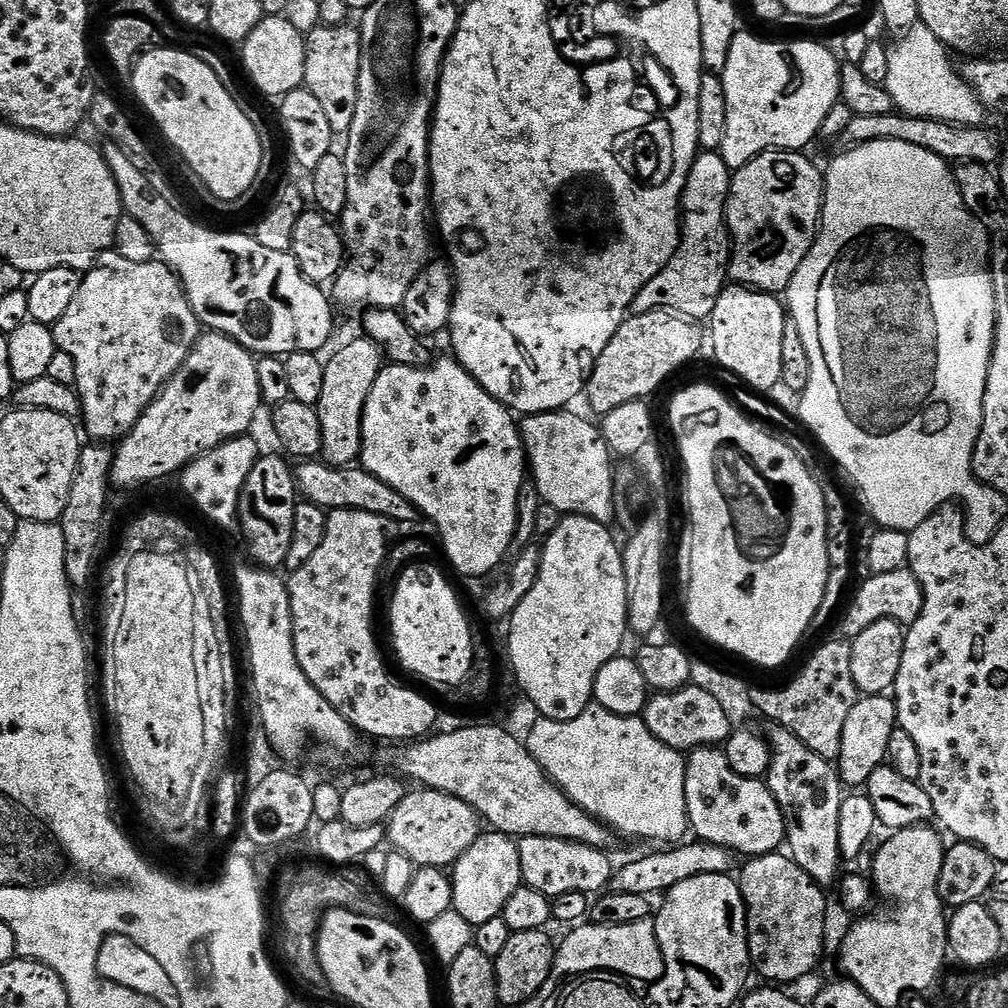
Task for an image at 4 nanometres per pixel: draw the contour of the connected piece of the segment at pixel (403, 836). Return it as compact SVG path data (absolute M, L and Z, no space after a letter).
M431 790L416 791L420 792L409 791L402 798L402 802L398 802L398 810L394 810L394 814L388 819L386 825L387 843L392 844L391 847L395 851L406 854L406 858L410 858L421 868L447 869L449 866L455 865L456 860L462 858L462 854L466 854L466 850L470 850L470 846L474 846L474 842L482 831L482 821L469 804L462 802L456 796Z

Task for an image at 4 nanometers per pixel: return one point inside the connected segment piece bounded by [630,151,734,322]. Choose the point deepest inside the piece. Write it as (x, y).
(690, 284)

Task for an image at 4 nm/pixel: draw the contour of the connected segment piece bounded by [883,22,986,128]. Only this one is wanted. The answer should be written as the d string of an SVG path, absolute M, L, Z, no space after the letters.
M917 22L900 40L888 49L890 70L886 70L884 87L893 105L905 116L930 118L951 124L965 124L971 128L983 125L986 109L963 75L952 65L949 49L925 24Z

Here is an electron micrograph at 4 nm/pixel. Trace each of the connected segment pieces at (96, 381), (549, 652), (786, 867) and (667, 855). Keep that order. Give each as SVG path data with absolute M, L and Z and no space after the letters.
M109 250L100 255L95 264L83 273L78 286L78 294L74 294L74 302L70 302L66 314L62 314L62 318L58 318L58 322L52 328L52 337L56 340L57 349L70 354L70 358L74 358L74 366L76 367L74 387L80 396L80 416L82 421L84 420L85 428L83 428L83 431L85 433L88 431L92 435L91 439L96 442L119 442L123 440L132 431L132 427L136 425L138 418L142 418L144 412L156 401L156 397L164 389L165 384L172 379L173 374L180 369L182 362L186 362L186 358L192 352L192 348L201 335L202 325L200 319L196 317L190 306L188 295L184 292L184 285L180 283L176 273L167 264L159 259L150 262L130 262L114 250Z
M565 515L561 519L558 530L550 534L543 541L540 548L540 569L538 570L538 582L534 582L534 590L522 598L522 602L512 611L510 619L507 621L508 627L508 656L512 659L512 672L516 675L516 680L520 683L523 695L526 697L529 705L533 709L540 711L539 715L546 720L557 720L566 722L578 718L593 703L594 682L598 678L598 670L606 666L614 657L621 655L624 644L624 635L629 635L628 618L627 618L627 590L626 574L623 573L623 558L621 556L621 545L616 545L616 540L611 536L609 525L600 524L597 520L591 520L585 516Z
M779 851L771 852L765 856L754 856L747 861L748 864L744 869L739 869L740 876L738 875L738 883L742 890L742 898L746 906L746 914L748 915L748 949L750 950L750 958L752 959L752 968L758 973L761 972L765 976L765 981L775 982L780 986L788 986L791 980L800 980L803 976L808 976L816 968L816 963L820 960L820 955L824 952L824 892L825 889L810 878L810 874L806 874L806 870L802 870L802 866L798 866L793 860L791 855L783 854L780 856Z
M704 840L688 843L669 847L672 848L669 852L652 852L649 856L640 856L637 860L622 865L621 868L619 865L612 874L611 891L618 894L642 894L652 898L655 897L655 892L657 894L669 892L674 886L678 886L678 882L686 882L686 878L694 878L698 874L729 874L737 867L737 853L730 851L729 848L714 846Z

